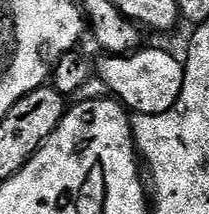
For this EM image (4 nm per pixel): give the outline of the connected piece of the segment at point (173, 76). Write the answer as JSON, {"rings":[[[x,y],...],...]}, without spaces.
{"rings":[[[144,47],[130,55],[104,55],[94,65],[95,76],[125,108],[136,114],[162,114],[169,111],[182,92],[184,63],[159,48]]]}

